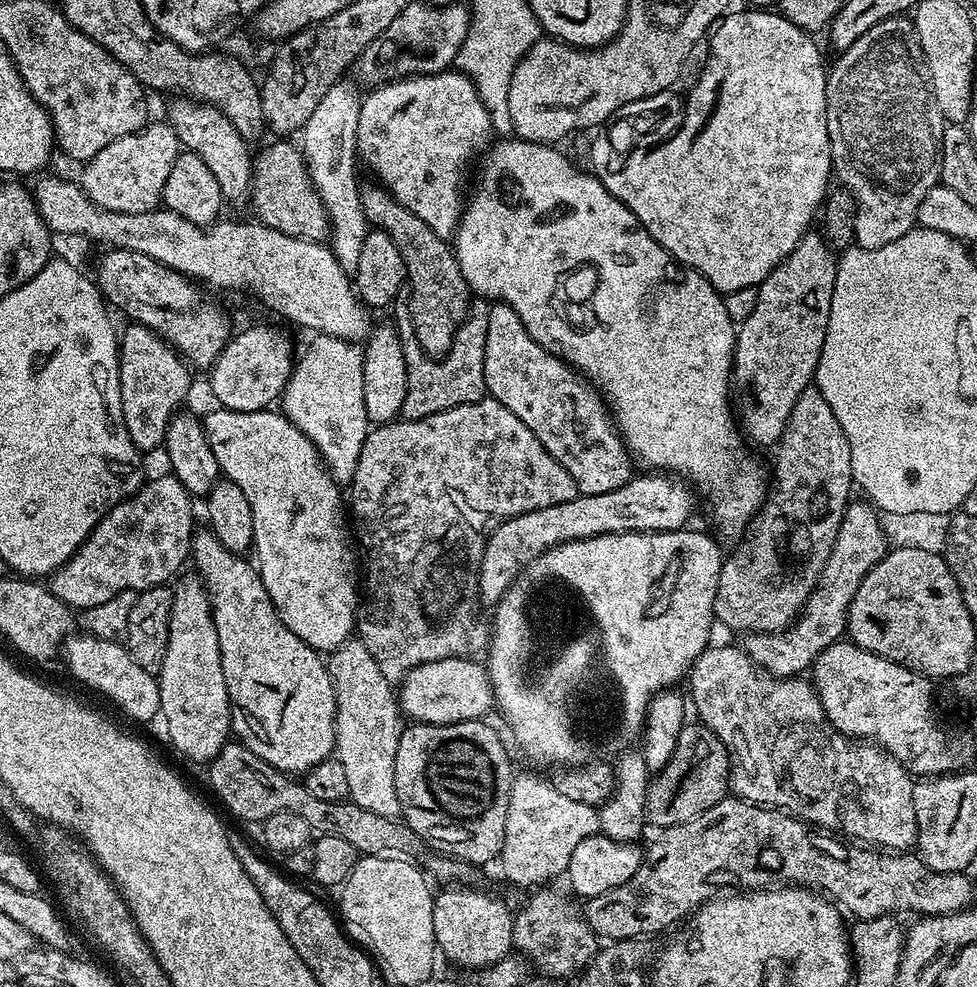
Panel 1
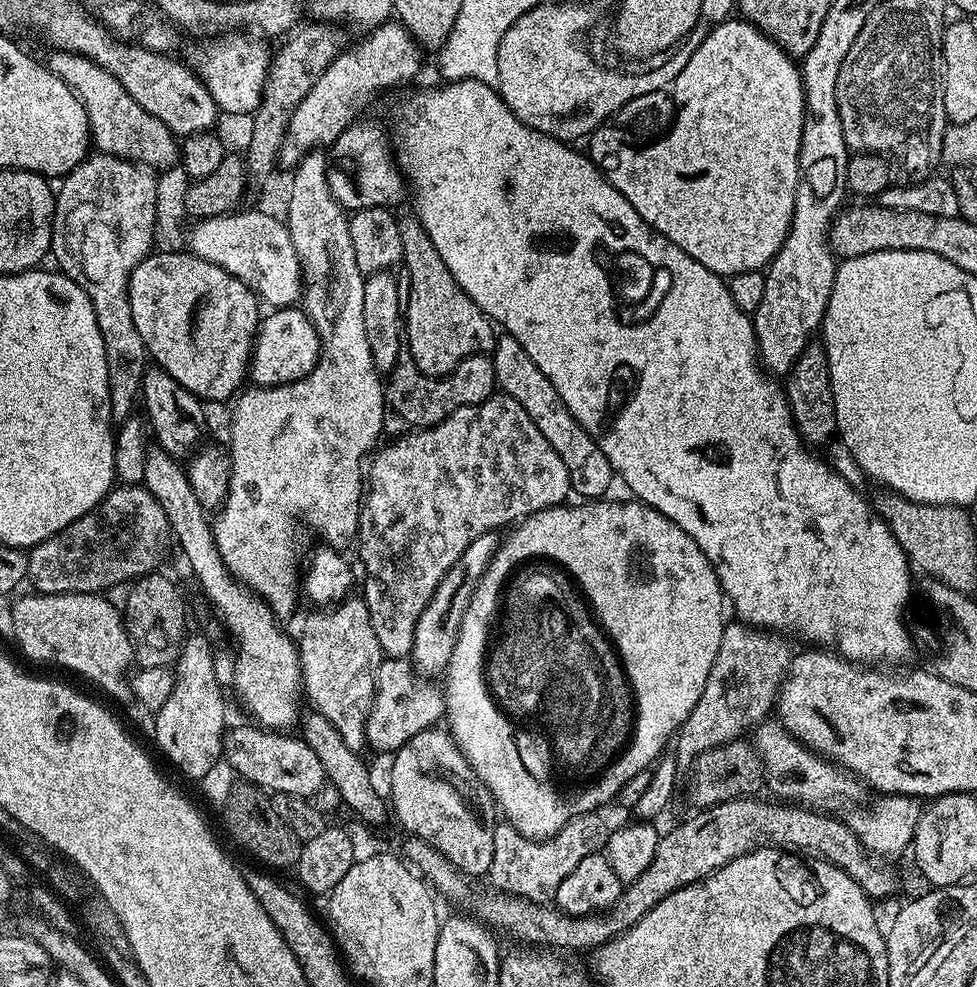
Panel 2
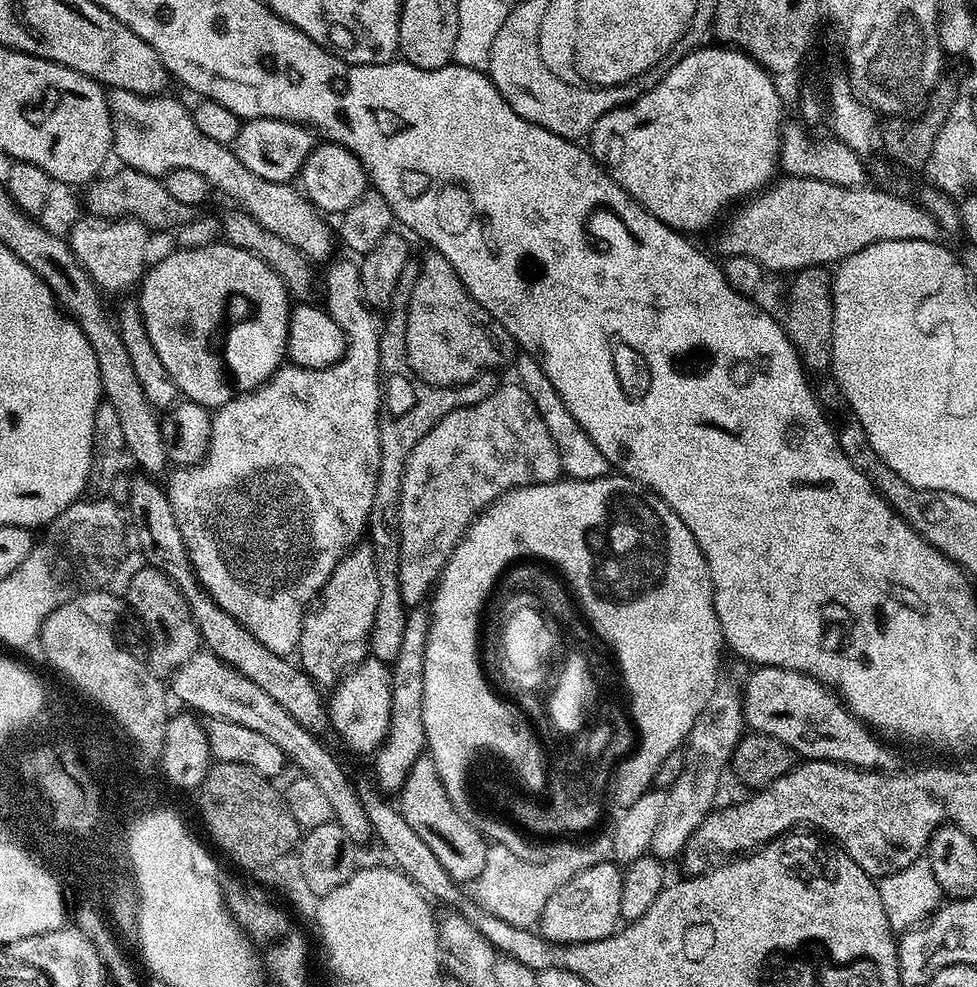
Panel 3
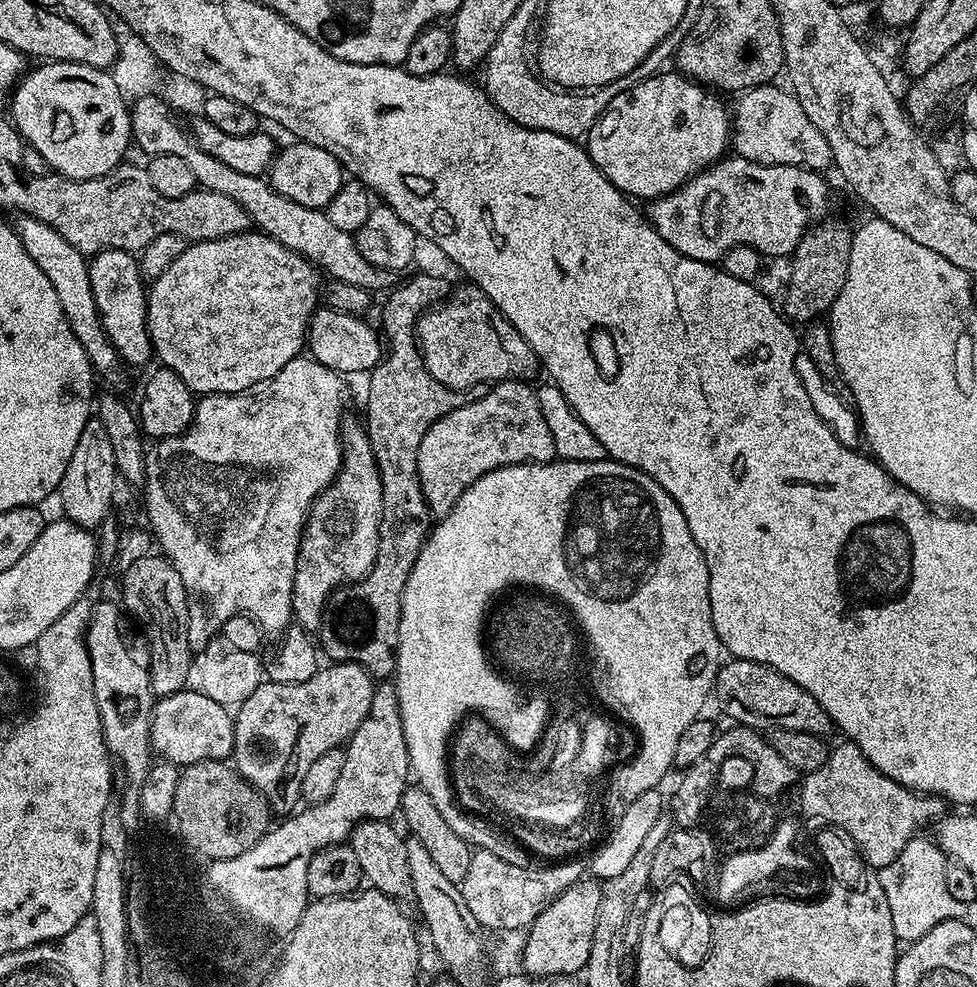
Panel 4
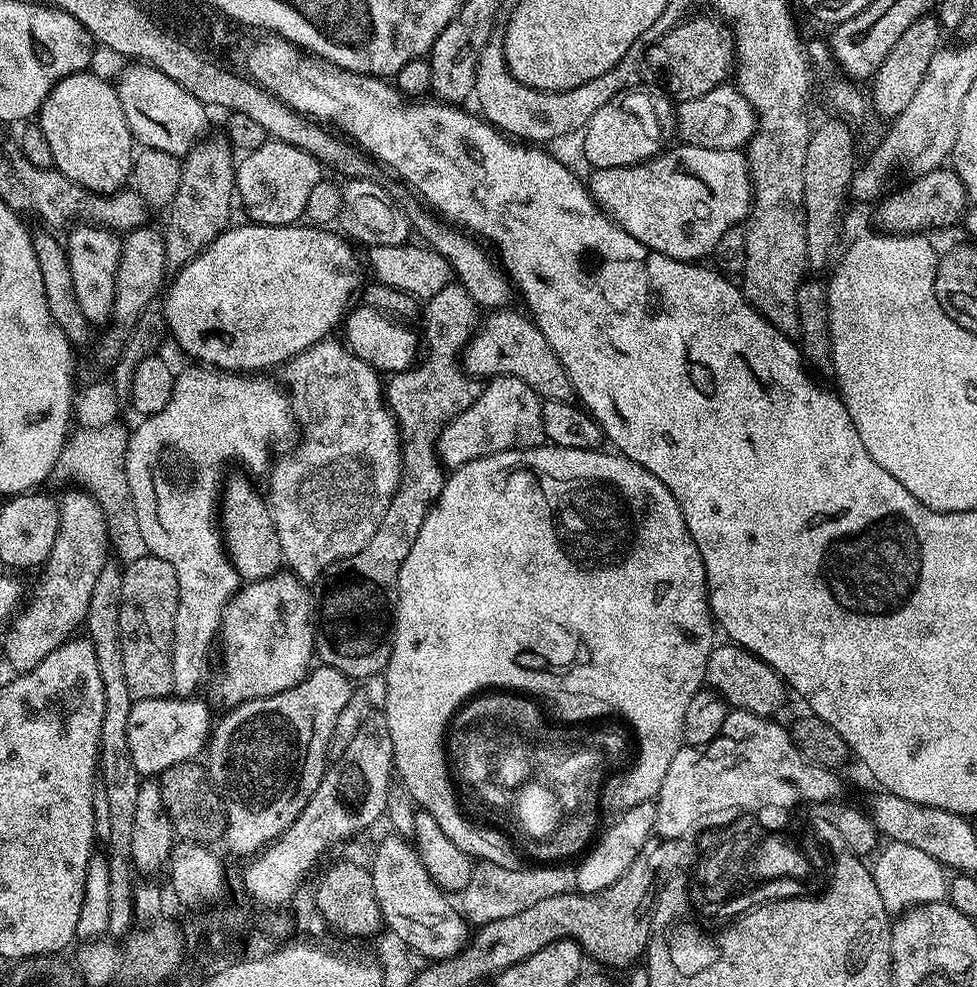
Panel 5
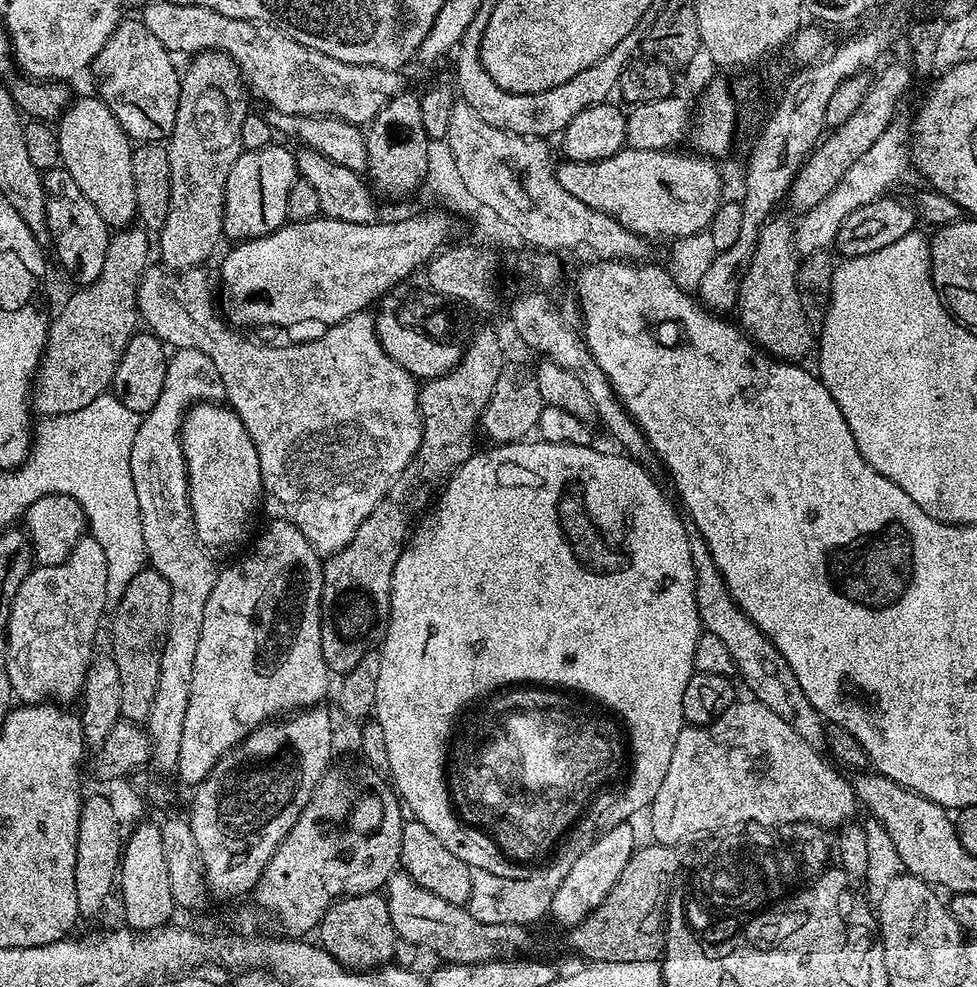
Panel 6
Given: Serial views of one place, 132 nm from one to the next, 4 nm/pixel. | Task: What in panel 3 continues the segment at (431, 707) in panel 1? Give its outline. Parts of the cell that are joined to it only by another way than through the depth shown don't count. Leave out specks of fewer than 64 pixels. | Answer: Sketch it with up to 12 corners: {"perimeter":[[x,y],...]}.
{"perimeter":[[377,656],[327,697],[331,731],[375,753],[392,709],[392,670]]}

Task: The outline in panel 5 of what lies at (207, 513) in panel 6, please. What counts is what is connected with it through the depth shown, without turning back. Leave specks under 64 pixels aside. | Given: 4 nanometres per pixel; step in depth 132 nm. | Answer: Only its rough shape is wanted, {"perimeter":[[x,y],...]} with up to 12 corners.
{"perimeter":[[246,480],[223,485],[218,523],[241,581],[284,564],[261,493]]}

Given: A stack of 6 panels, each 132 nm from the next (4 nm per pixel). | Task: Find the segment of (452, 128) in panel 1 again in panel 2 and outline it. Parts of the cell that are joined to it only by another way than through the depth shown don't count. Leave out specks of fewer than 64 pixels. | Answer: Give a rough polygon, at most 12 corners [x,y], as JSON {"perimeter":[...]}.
{"perimeter":[[363,120],[327,149],[345,210],[406,200],[385,125]]}

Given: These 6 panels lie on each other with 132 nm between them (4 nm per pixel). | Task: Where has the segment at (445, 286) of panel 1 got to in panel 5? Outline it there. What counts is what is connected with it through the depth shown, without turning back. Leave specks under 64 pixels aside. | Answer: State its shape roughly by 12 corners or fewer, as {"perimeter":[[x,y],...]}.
{"perimeter":[[523,311],[481,319],[462,353],[469,376],[522,378],[572,400],[550,342]]}

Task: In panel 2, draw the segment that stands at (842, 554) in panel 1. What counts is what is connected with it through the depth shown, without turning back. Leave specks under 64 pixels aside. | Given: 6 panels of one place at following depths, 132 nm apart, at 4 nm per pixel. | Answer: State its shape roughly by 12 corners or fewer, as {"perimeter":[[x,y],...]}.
{"perimeter":[[725,623],[677,769],[773,711],[794,655],[783,635]]}

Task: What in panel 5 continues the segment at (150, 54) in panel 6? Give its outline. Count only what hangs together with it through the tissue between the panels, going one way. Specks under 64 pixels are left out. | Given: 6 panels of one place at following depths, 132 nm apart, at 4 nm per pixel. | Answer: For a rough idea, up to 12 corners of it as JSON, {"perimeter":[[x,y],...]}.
{"perimeter":[[149,64],[114,87],[133,141],[181,158],[209,109]]}

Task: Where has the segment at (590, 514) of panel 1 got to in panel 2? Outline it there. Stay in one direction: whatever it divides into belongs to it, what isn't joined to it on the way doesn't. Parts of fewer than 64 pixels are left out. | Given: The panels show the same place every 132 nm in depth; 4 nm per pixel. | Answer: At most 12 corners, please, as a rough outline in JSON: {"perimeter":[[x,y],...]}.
{"perimeter":[[478,534],[446,570],[414,626],[410,659],[447,673],[476,583],[501,537]]}

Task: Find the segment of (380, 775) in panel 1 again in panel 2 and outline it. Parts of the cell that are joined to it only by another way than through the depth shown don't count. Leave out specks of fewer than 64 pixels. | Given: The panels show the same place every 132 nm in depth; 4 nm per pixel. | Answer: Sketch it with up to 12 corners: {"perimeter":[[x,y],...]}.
{"perimeter":[[363,598],[312,610],[302,692],[350,750],[382,653]]}

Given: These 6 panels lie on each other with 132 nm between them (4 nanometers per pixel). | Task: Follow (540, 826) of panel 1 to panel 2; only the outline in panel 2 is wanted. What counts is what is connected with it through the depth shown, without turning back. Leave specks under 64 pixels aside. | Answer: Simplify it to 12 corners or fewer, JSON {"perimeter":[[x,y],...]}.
{"perimeter":[[630,812],[569,819],[546,840],[493,827],[491,887],[552,904]]}

